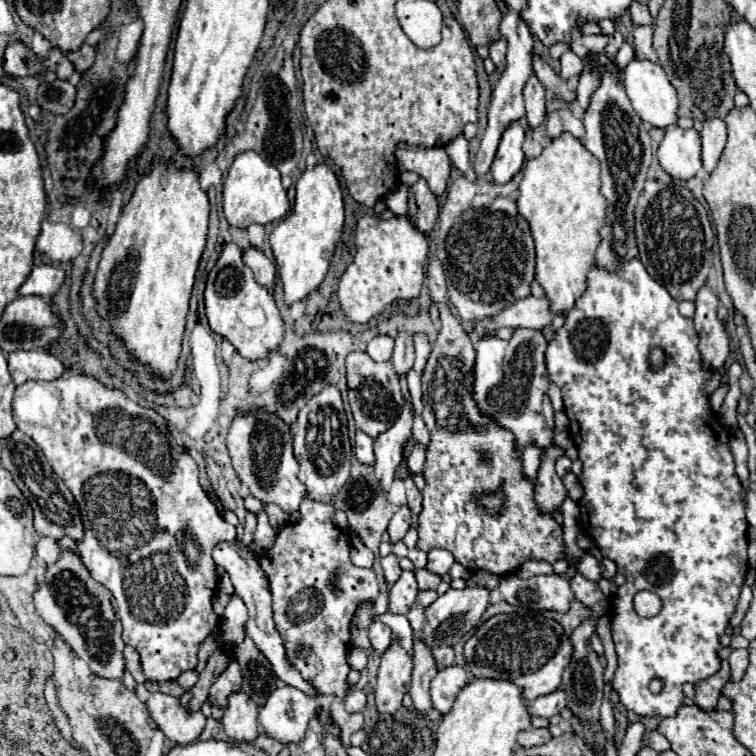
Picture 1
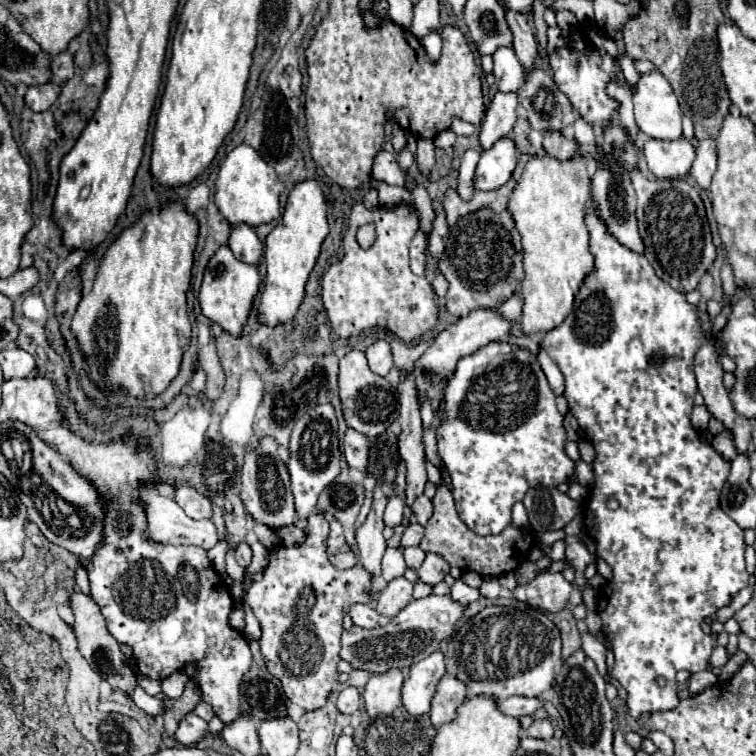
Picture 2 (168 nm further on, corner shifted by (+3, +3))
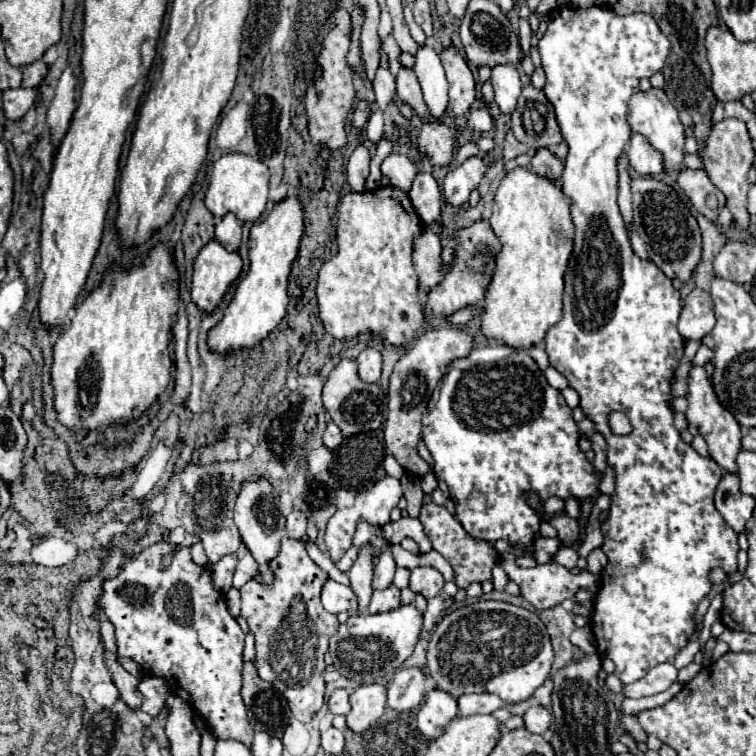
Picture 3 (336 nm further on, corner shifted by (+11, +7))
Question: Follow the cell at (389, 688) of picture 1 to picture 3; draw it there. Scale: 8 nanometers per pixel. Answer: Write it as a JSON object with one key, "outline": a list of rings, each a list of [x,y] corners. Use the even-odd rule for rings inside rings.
{"outline":[[[360,685],[352,695],[350,695],[350,713],[346,715],[346,725],[354,733],[366,731],[372,723],[380,719],[386,707],[386,685]]]}

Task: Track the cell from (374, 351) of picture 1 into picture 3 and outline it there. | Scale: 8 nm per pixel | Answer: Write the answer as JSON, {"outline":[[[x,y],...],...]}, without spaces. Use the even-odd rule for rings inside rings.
{"outline":[[[368,345],[360,355],[358,355],[358,373],[364,381],[368,383],[376,383],[380,381],[380,371],[382,371],[382,355],[376,347]]]}

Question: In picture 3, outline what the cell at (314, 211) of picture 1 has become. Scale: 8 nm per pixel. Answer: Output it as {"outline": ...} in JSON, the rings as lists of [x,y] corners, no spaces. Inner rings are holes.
{"outline":[[[286,197],[286,199],[282,199],[282,201],[278,201],[276,205],[274,205],[274,209],[270,211],[270,215],[262,221],[262,223],[256,223],[254,227],[252,227],[252,231],[250,231],[250,239],[248,239],[248,257],[250,257],[250,271],[248,271],[248,275],[246,277],[242,277],[240,279],[240,283],[238,283],[238,287],[236,287],[236,293],[234,293],[234,297],[232,297],[232,301],[230,301],[230,305],[226,307],[226,311],[224,311],[224,319],[214,327],[214,329],[210,329],[210,333],[208,333],[208,345],[212,347],[212,349],[216,349],[216,351],[220,351],[220,353],[226,353],[228,349],[240,349],[240,347],[252,347],[252,345],[258,345],[280,321],[282,321],[282,317],[284,317],[284,313],[286,313],[286,305],[288,305],[288,277],[290,277],[290,271],[292,271],[292,265],[296,263],[296,253],[300,251],[300,241],[302,241],[302,235],[304,235],[304,207],[302,207],[302,201],[298,199],[298,197]]]}

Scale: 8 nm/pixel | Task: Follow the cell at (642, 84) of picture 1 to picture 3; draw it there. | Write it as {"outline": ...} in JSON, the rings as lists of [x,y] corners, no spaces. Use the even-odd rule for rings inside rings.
{"outline":[[[652,87],[650,91],[638,91],[628,103],[628,123],[634,133],[644,135],[654,149],[658,149],[664,157],[666,171],[680,171],[682,169],[682,155],[684,155],[684,125],[678,119],[678,111],[668,101],[662,89]]]}

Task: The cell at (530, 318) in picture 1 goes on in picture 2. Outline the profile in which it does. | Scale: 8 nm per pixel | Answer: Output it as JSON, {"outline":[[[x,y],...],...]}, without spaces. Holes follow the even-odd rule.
{"outline":[[[476,309],[472,313],[468,313],[466,317],[458,319],[454,325],[446,327],[444,331],[440,331],[434,341],[430,343],[428,351],[414,363],[414,369],[412,369],[412,377],[414,377],[414,383],[416,383],[416,391],[418,391],[418,397],[420,395],[426,395],[432,403],[438,403],[440,397],[444,395],[444,387],[446,387],[446,377],[450,373],[454,373],[454,367],[458,363],[460,357],[464,355],[472,355],[476,353],[478,349],[482,349],[484,345],[492,343],[492,341],[502,341],[506,339],[510,331],[510,321],[506,319],[500,319],[494,311],[490,309]]]}

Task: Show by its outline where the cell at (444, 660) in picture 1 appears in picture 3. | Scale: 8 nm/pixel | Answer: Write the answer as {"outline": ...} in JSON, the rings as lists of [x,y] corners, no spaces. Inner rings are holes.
{"outline":[[[406,667],[396,671],[394,677],[388,681],[388,707],[396,711],[416,709],[422,703],[428,685],[428,671],[420,667]]]}

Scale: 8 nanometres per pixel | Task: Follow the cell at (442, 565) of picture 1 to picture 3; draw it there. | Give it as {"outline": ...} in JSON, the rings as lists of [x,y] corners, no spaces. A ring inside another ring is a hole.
{"outline":[[[416,567],[410,575],[410,589],[414,593],[422,593],[426,599],[438,595],[444,587],[444,577],[434,567]]]}

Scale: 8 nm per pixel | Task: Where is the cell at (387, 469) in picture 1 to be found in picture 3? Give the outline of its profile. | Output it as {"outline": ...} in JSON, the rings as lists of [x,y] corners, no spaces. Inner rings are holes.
{"outline":[[[364,545],[358,551],[358,559],[352,565],[352,569],[348,571],[348,577],[352,583],[352,591],[358,597],[360,611],[366,611],[368,603],[370,603],[370,595],[372,595],[372,587],[370,587],[370,581],[372,581],[372,547],[370,545]]]}

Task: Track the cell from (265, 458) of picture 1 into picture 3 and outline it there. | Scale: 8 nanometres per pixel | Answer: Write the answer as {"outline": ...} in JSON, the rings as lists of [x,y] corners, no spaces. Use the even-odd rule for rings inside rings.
{"outline":[[[256,477],[256,479],[246,479],[242,483],[242,489],[236,497],[236,507],[234,507],[234,521],[238,525],[238,531],[242,535],[244,545],[252,551],[254,559],[258,561],[258,569],[260,573],[256,575],[258,581],[270,583],[272,581],[272,573],[268,569],[270,559],[274,559],[278,555],[280,549],[280,539],[284,537],[284,525],[286,519],[278,509],[278,493],[274,489],[274,485],[264,479],[264,477]]]}

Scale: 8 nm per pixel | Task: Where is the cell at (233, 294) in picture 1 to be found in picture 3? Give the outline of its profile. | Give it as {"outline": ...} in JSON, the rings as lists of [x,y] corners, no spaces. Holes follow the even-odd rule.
{"outline":[[[218,241],[206,243],[194,261],[192,275],[192,301],[198,309],[214,313],[240,271],[242,259],[238,253],[228,253]]]}

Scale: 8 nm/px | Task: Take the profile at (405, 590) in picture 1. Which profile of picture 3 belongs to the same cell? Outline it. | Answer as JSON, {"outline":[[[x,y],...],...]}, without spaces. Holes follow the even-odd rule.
{"outline":[[[390,585],[384,591],[374,591],[372,601],[368,607],[368,613],[384,613],[400,607],[400,589],[396,585]]]}

